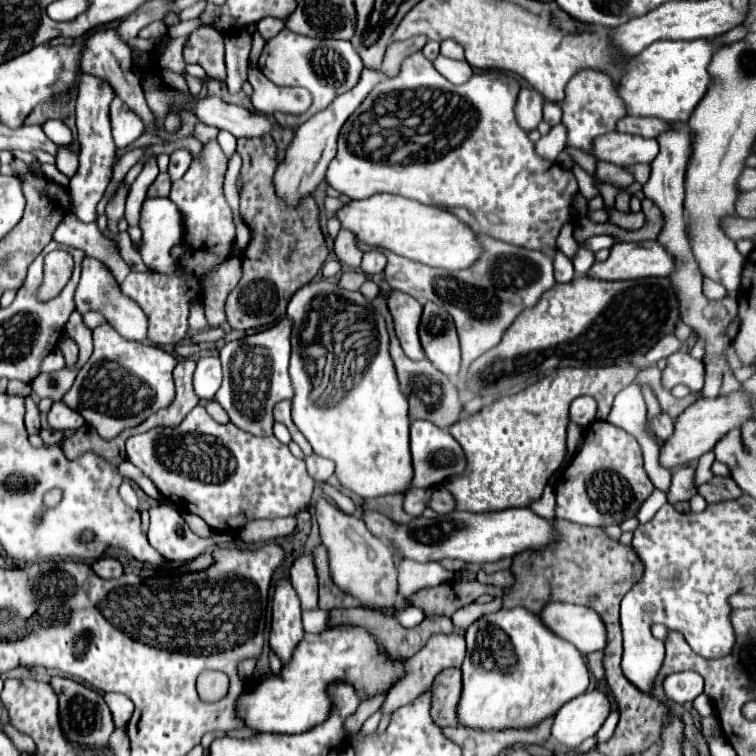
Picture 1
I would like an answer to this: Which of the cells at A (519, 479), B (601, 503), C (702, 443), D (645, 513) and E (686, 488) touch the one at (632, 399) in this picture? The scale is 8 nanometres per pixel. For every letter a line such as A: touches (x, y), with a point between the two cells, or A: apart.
A: touches (614, 398)
B: touches (638, 445)
C: touches (659, 461)
D: touches (660, 490)
E: touches (671, 482)

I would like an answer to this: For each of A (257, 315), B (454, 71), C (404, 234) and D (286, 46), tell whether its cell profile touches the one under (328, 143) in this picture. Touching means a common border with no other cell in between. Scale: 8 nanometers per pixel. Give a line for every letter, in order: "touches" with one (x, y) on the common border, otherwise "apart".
A: touches (281, 197)
B: apart
C: apart
D: touches (331, 101)

